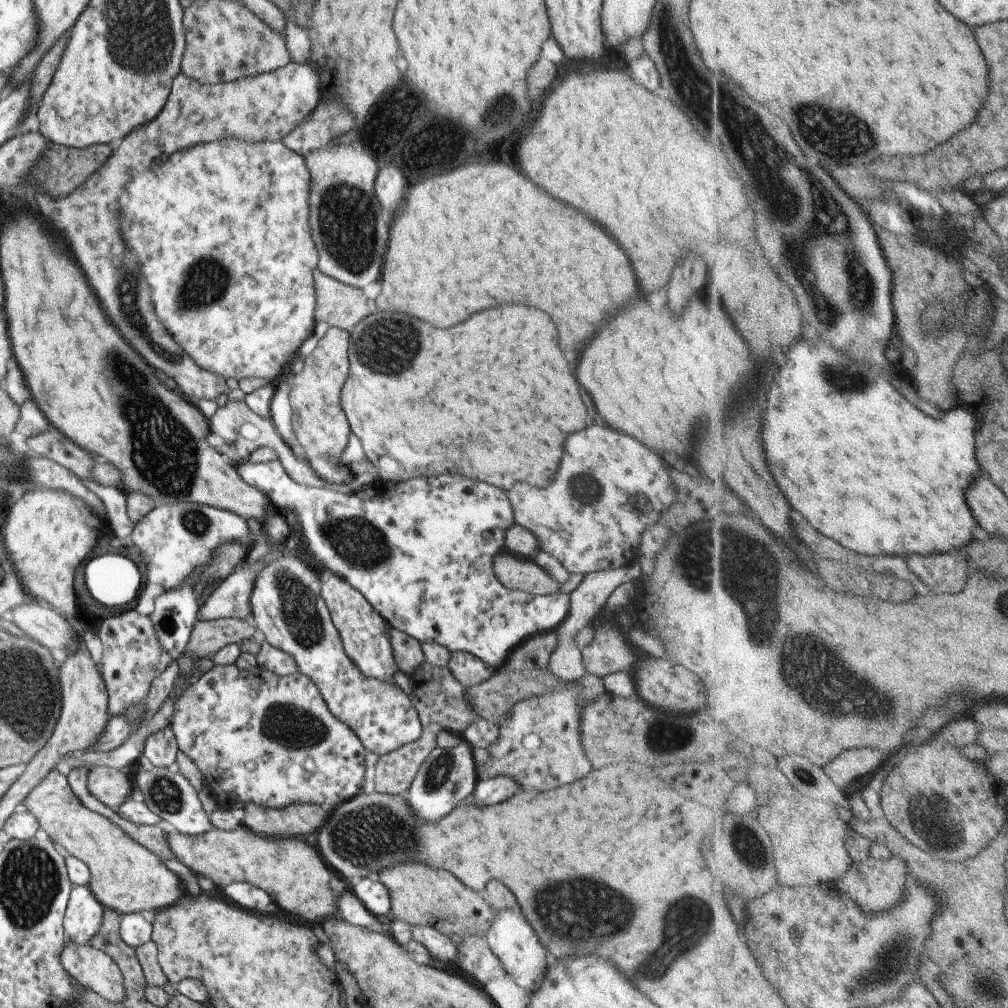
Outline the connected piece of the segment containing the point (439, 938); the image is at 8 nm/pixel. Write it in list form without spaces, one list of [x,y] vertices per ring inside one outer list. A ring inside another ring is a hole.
[[[411,926],[412,940],[418,941],[425,952],[432,958],[438,958],[444,962],[458,962],[458,948],[456,944],[442,932],[438,932],[434,926]]]

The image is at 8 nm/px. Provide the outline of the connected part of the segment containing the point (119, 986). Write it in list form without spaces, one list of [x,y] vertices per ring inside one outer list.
[[[69,939],[60,954],[64,971],[80,985],[110,1001],[125,997],[123,976],[116,962],[90,944],[77,944]]]

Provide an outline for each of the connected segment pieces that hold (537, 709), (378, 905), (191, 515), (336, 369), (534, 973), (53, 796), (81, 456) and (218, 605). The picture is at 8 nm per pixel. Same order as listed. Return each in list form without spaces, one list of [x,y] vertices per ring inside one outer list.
[[[587,673],[580,679],[568,682],[566,688],[560,688],[558,691],[546,693],[523,699],[517,704],[510,706],[509,713],[499,716],[498,737],[496,741],[491,743],[486,749],[490,755],[490,760],[477,766],[478,775],[486,773],[490,778],[504,776],[514,780],[521,790],[550,790],[556,786],[564,786],[570,784],[572,780],[582,780],[588,774],[593,772],[593,767],[586,757],[581,742],[580,721],[582,715],[582,706],[586,702],[598,701],[600,695],[605,694],[606,688],[602,682],[602,678]]]
[[[377,874],[354,880],[347,884],[353,894],[372,914],[386,921],[386,914],[391,912],[388,890],[379,882]]]
[[[177,503],[161,505],[148,512],[136,523],[132,542],[136,550],[140,550],[140,554],[148,560],[147,582],[160,584],[168,592],[184,585],[197,569],[210,565],[219,545],[235,543],[248,547],[245,561],[253,545],[253,538],[247,520],[235,513],[215,507]]]
[[[330,327],[316,350],[304,360],[302,370],[293,376],[294,387],[290,394],[293,429],[311,470],[321,480],[344,486],[355,478],[343,464],[343,453],[351,433],[341,406],[341,391],[349,374],[348,338],[348,330]]]
[[[504,908],[504,910],[492,910],[494,920],[490,924],[487,932],[486,944],[492,950],[492,954],[496,954],[496,958],[502,962],[506,974],[520,987],[524,988],[528,994],[536,992],[542,982],[544,982],[544,974],[546,974],[546,966],[548,962],[548,948],[544,948],[544,944],[538,940],[534,928],[528,924],[526,916],[522,914],[522,910],[518,908]]]
[[[58,768],[48,772],[24,802],[26,810],[36,818],[40,833],[88,865],[88,886],[103,908],[120,915],[146,910],[156,913],[181,900],[184,892],[179,878],[157,856],[122,832],[120,827],[86,808],[71,790],[67,776],[61,774]]]
[[[50,424],[46,433],[28,439],[27,443],[35,455],[56,462],[78,478],[94,481],[89,474],[92,467],[90,454],[78,448],[74,442],[70,442],[64,434],[60,433],[60,430]]]
[[[256,562],[241,566],[226,577],[199,608],[198,620],[212,621],[223,617],[248,619],[252,616],[250,598],[256,578],[264,571],[265,564]]]

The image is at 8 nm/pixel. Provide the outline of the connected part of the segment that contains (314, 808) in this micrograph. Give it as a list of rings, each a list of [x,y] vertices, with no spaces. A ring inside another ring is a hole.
[[[249,803],[243,810],[246,817],[242,824],[255,834],[268,837],[306,836],[308,840],[312,839],[329,815],[317,805],[303,803],[293,803],[280,809]]]

